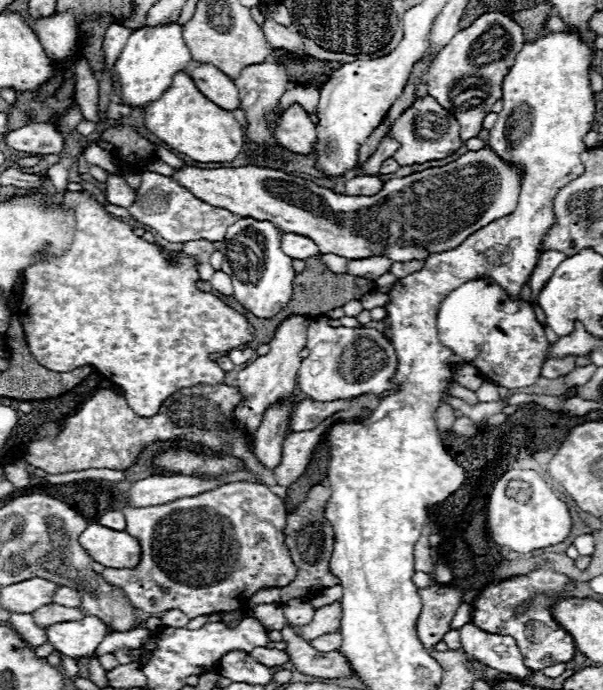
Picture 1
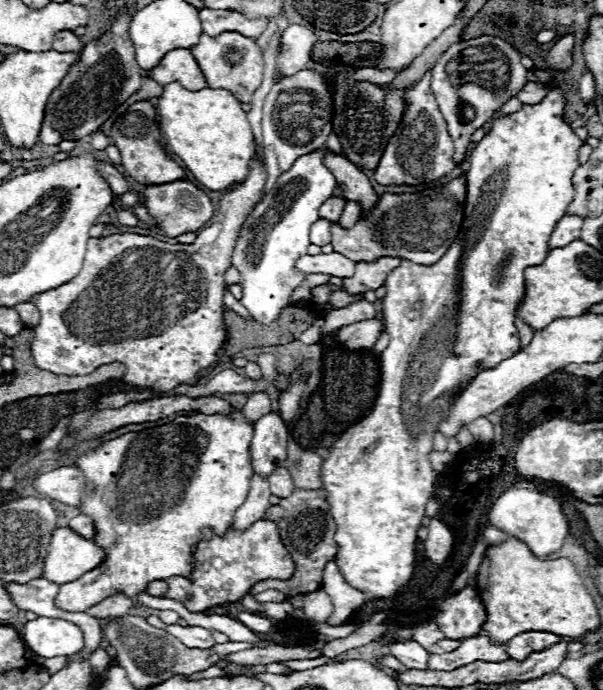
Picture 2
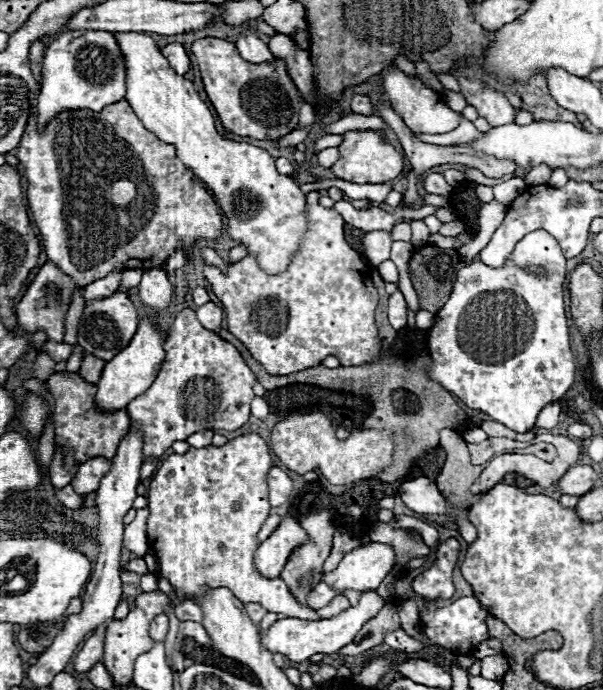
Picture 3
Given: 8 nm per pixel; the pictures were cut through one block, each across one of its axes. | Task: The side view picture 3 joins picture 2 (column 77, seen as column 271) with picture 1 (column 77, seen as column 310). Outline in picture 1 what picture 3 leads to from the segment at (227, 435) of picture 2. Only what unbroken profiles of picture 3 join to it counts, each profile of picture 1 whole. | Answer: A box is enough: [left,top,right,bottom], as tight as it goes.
[32,604,84,628]

